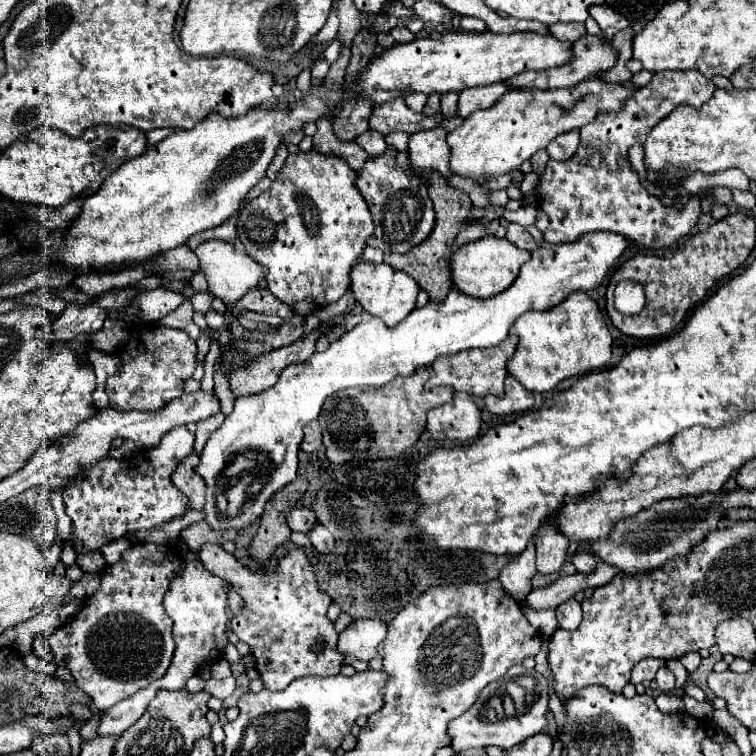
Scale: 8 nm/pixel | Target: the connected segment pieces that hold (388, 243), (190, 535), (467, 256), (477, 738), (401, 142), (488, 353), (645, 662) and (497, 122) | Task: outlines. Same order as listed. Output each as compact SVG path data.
M388 147L384 155L368 159L356 179L356 187L360 189L374 217L374 225L376 225L374 237L378 239L376 247L380 249L388 247L390 251L408 253L408 249L416 247L430 235L434 227L434 209L428 197L428 187L426 185L422 187L420 179L410 179L406 177L404 171L396 169L394 155L396 155L396 149Z
M206 521L192 523L192 525L186 527L180 535L182 535L182 539L188 543L188 547L190 547L192 551L200 549L202 543L218 543L218 541L224 539L224 531L212 529Z
M490 235L490 237L474 241L474 243L462 245L460 251L452 255L452 261L450 261L452 283L458 291L462 291L470 297L488 299L492 295L506 291L518 277L520 267L530 259L532 259L532 255L526 249L516 249L516 245L512 245L508 239L498 239L498 237Z
M506 675L506 677L502 677L502 679L498 679L496 683L492 683L492 685L488 685L482 693L480 693L480 697L478 697L478 701L476 701L476 705L472 705L472 709L468 709L468 713L464 713L464 715L460 715L456 721L452 721L450 725L448 725L448 733L450 733L450 737L452 737L452 749L458 753L458 751L464 751L464 749L470 749L470 747L488 747L488 745L496 745L496 747L500 747L500 749L510 749L510 747L514 747L514 745L518 745L520 741L524 741L524 739L528 739L528 737L532 737L534 733L540 733L542 729L544 729L544 725L546 725L546 715L550 713L550 709L548 709L548 681L546 681L546 685L542 687L542 691L540 691L540 697L534 701L534 705L530 707L530 711L518 711L516 707L514 707L514 701L512 701L512 697L508 695L508 691L506 691L506 683L504 681L508 681L508 677L510 675Z
M402 131L394 132L385 137L386 144L394 146L398 151L408 150L409 135Z
M508 335L498 347L492 349L468 349L468 353L456 353L456 357L440 357L440 361L430 367L430 379L426 381L426 389L448 385L454 391L472 391L478 397L504 395L504 379L508 375L506 363L512 359L518 341L520 339L516 335Z
M642 659L634 669L632 669L632 683L642 683L642 681L652 681L656 671L660 667L664 667L666 661L664 659Z
M602 79L582 81L570 89L510 89L504 97L486 111L476 111L464 123L450 131L446 141L450 145L450 171L470 179L494 179L516 171L536 151L544 149L554 137L574 127L590 123L598 111L616 111L638 87L630 81L614 85Z

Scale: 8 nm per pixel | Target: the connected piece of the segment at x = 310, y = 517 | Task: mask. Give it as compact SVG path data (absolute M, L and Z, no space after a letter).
M294 507L292 513L288 513L288 525L292 531L308 533L314 527L314 511L308 507Z

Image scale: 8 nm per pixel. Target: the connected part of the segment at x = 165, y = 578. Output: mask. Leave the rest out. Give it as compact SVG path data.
M154 543L132 547L124 551L118 563L108 565L102 571L102 583L98 591L84 601L80 613L48 637L48 647L56 657L56 665L64 665L66 669L70 669L76 687L90 695L96 709L110 709L118 701L134 695L138 689L146 687L150 681L160 679L166 673L174 655L174 639L172 619L164 613L162 599L176 573L180 573L180 557L176 557L176 549Z

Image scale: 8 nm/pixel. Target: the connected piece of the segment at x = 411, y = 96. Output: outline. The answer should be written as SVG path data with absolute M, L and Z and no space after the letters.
M408 93L408 97L404 97L406 105L408 105L412 111L422 111L426 99L428 99L428 97L424 97L424 93Z

